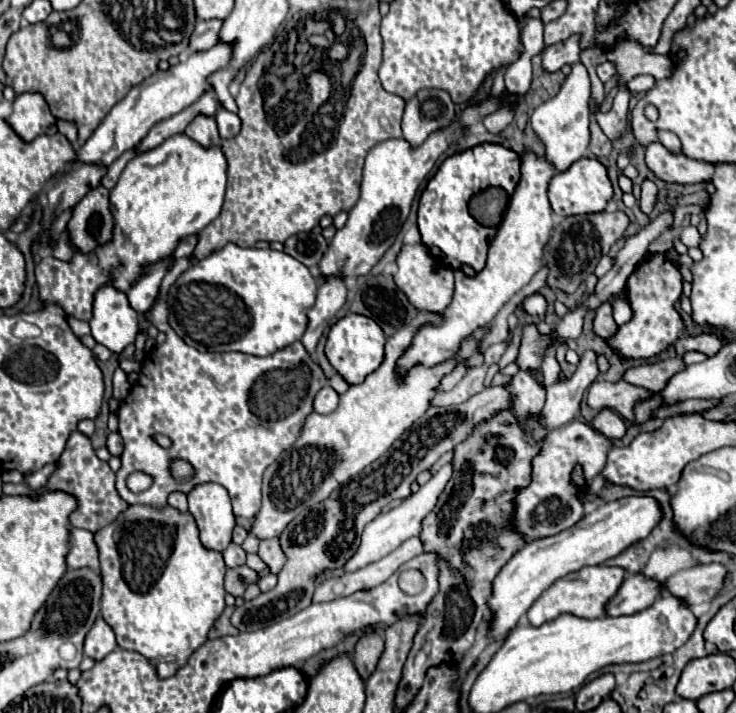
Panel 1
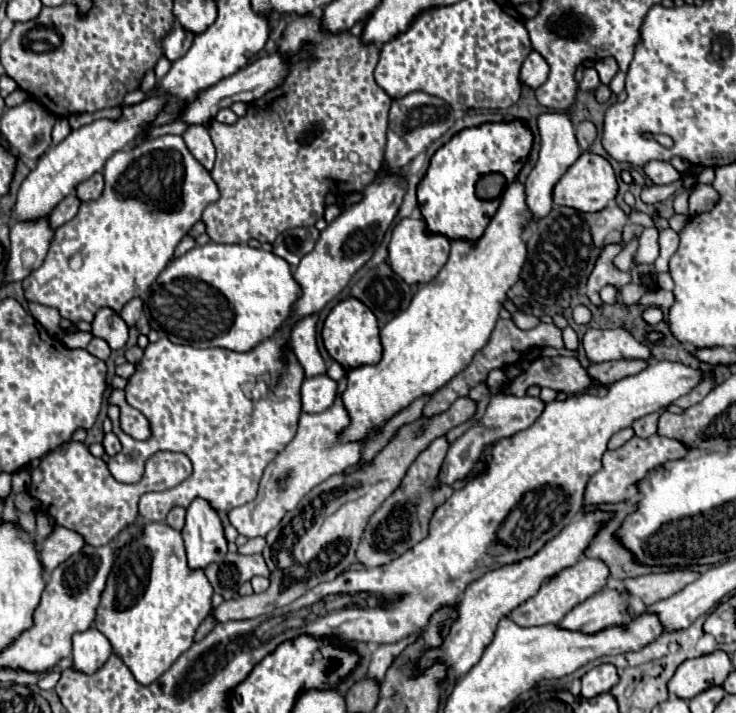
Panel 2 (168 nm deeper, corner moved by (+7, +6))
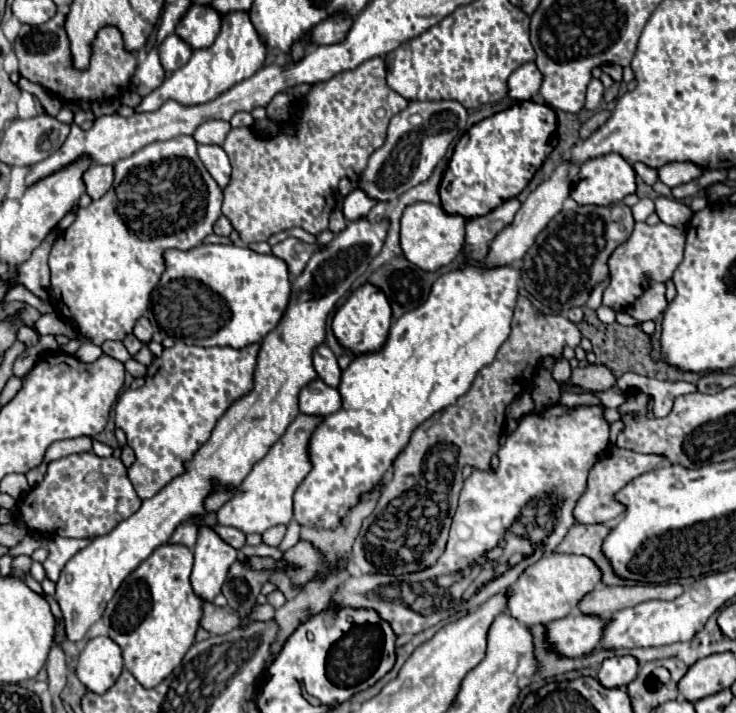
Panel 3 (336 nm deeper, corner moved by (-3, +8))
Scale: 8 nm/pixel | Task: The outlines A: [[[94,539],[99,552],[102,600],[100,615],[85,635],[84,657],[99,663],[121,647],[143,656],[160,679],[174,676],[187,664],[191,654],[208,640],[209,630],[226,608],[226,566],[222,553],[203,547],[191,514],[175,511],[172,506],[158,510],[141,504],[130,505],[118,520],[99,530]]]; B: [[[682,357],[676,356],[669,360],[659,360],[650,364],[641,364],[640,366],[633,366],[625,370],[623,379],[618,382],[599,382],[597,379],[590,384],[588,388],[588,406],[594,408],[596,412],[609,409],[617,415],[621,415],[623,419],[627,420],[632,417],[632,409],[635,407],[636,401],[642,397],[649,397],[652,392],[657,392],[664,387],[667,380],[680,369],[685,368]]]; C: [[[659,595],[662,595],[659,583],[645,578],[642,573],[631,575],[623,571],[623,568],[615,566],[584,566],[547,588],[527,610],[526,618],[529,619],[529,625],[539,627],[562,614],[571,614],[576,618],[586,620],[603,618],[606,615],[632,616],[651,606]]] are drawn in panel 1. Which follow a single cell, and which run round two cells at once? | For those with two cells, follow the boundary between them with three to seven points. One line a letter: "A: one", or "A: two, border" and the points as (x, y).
A: two, border (100, 615), (114, 633), (118, 646)
B: two, border (622, 380), (637, 386), (652, 391)
C: two, border (626, 573), (618, 589), (604, 604), (606, 614)

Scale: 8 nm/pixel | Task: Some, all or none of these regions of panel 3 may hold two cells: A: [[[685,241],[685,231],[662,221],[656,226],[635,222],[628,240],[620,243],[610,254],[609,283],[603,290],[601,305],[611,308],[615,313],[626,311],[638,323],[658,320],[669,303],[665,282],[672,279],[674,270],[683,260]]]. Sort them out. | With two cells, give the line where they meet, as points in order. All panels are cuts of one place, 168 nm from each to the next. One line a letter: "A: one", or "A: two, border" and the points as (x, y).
A: two, border (664, 283), (660, 281), (652, 283), (624, 310)

